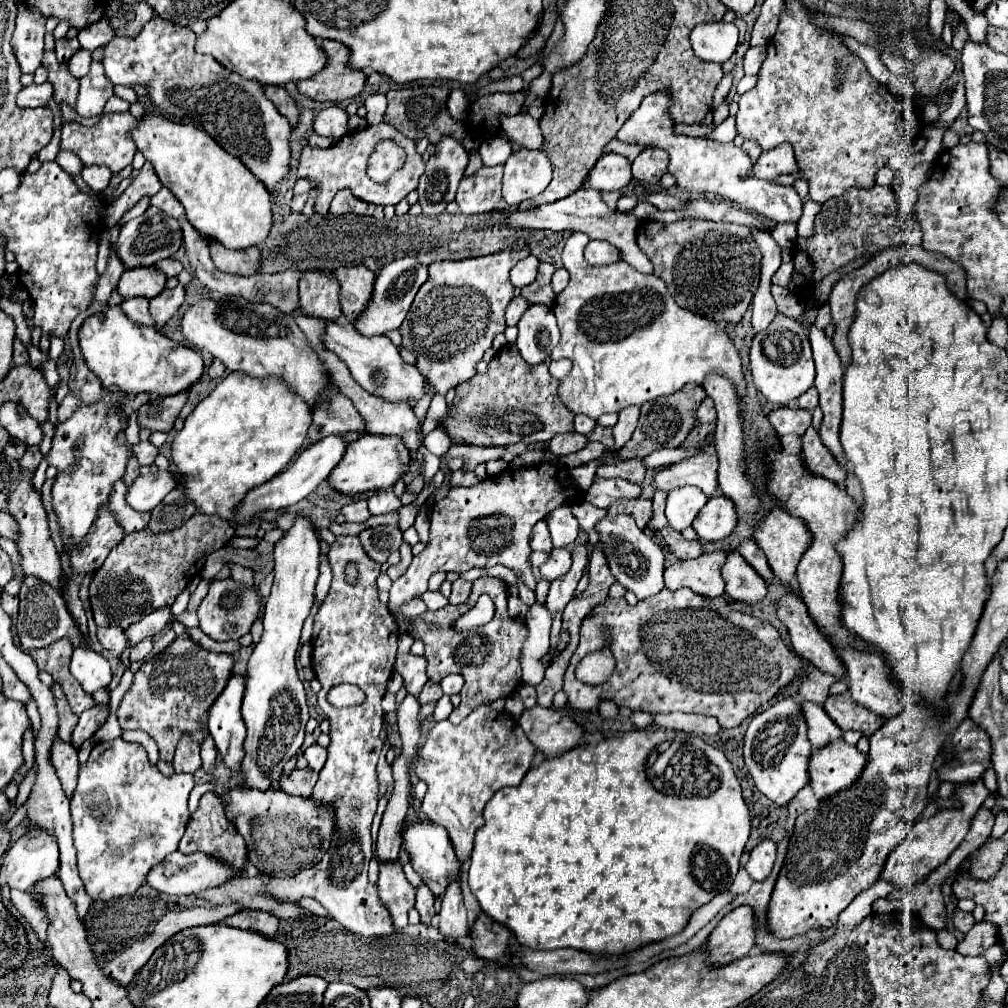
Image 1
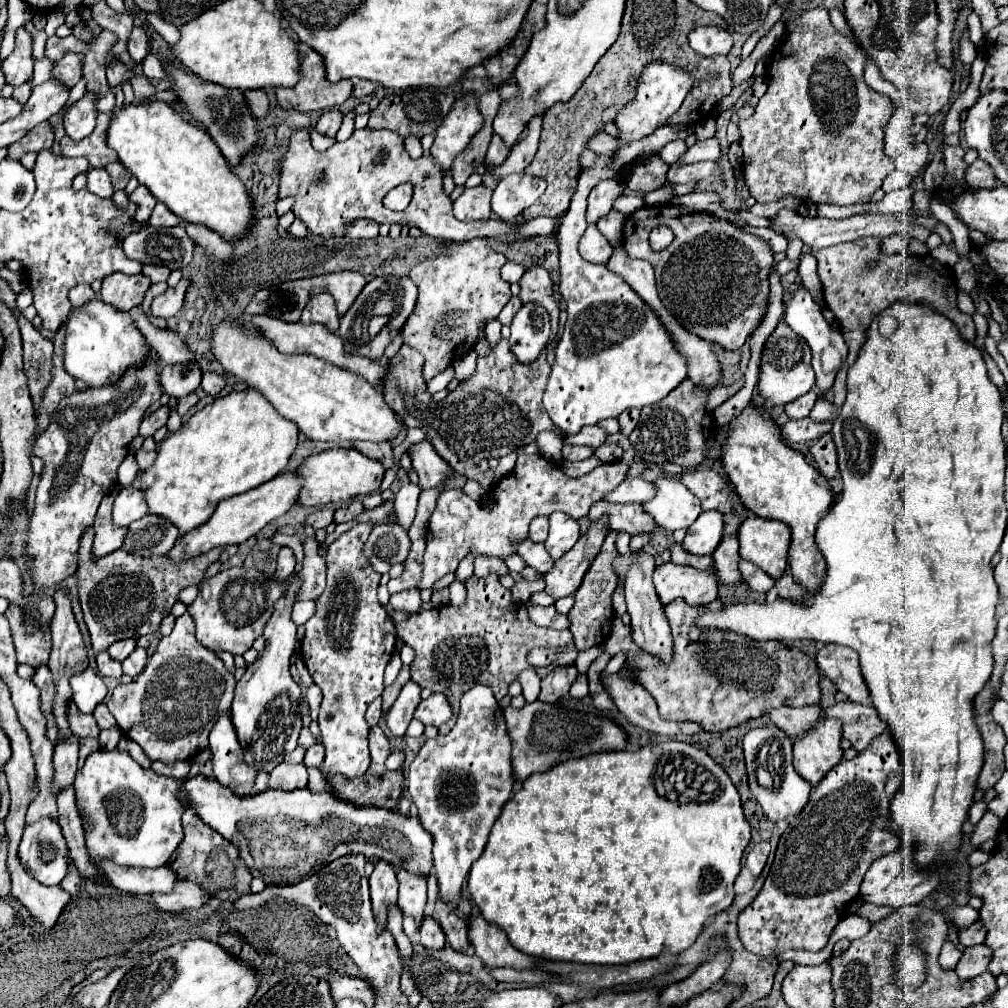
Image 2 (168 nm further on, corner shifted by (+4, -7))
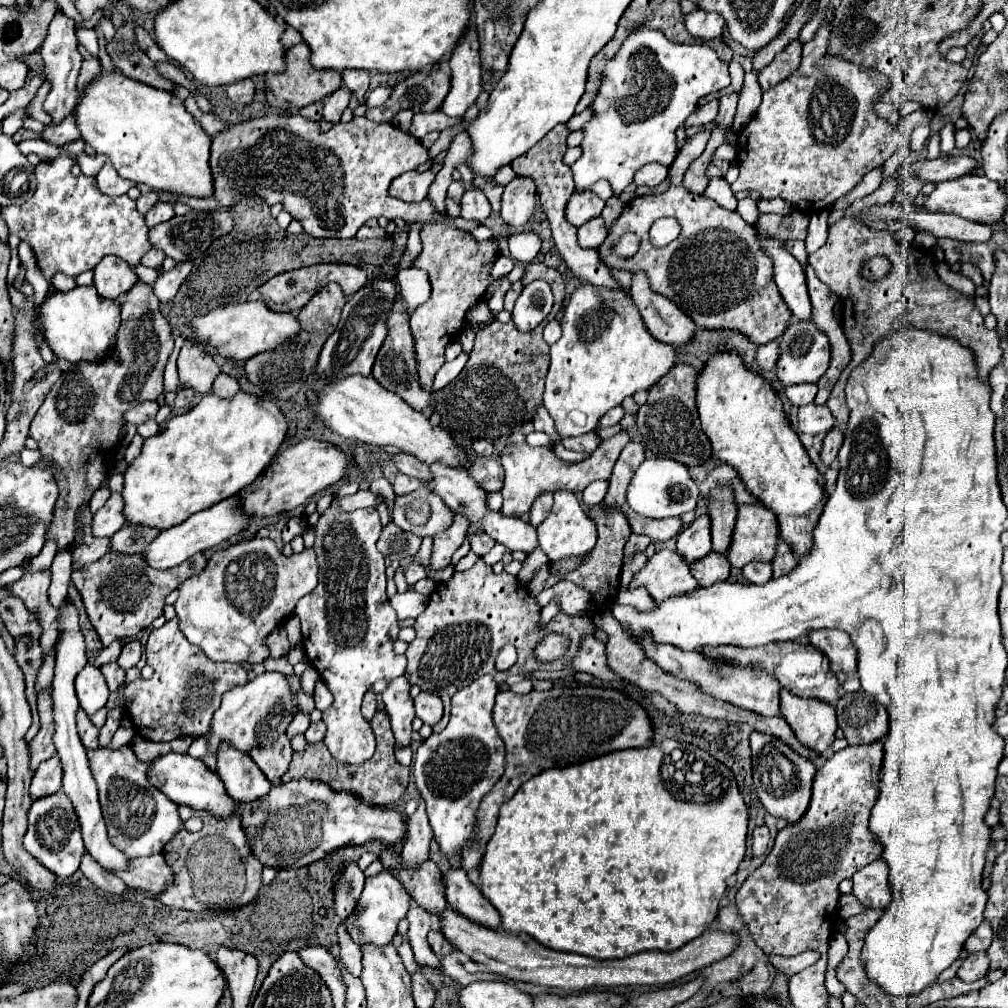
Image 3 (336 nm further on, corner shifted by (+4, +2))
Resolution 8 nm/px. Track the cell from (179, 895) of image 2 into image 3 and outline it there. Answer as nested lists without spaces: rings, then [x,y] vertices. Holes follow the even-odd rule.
[[[150,855],[150,857],[140,857],[130,861],[128,871],[118,871],[116,873],[128,887],[132,889],[142,889],[152,895],[160,895],[162,889],[174,883],[174,873],[166,865],[162,855]]]

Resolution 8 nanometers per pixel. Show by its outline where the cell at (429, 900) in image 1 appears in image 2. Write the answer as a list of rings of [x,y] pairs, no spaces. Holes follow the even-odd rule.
[[[426,916],[420,926],[420,944],[430,950],[442,950],[446,946],[444,932],[440,930],[440,926],[436,926],[436,922],[432,922],[430,916]]]

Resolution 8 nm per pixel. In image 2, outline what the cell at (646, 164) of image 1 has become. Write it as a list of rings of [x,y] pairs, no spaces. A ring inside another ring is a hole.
[[[650,156],[632,170],[626,186],[630,190],[638,190],[644,194],[658,190],[666,184],[666,172],[668,172],[668,164],[662,162],[660,156]]]

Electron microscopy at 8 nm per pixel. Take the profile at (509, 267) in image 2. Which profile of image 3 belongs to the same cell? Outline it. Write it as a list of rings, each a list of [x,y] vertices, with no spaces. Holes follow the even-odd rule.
[[[500,255],[498,257],[498,261],[494,263],[494,269],[492,269],[492,279],[496,279],[498,275],[502,275],[502,273],[510,273],[514,269],[514,261],[510,259],[510,257],[505,257]]]

